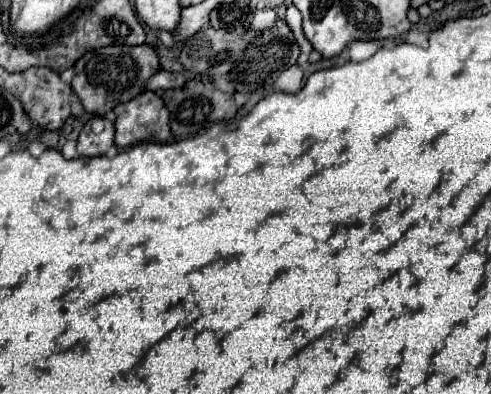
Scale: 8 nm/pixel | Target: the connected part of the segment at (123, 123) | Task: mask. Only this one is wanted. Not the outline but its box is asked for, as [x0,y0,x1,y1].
[115,91,171,149]

